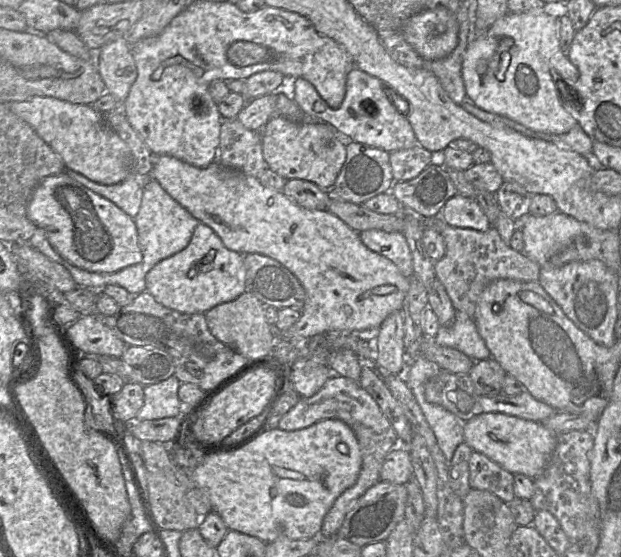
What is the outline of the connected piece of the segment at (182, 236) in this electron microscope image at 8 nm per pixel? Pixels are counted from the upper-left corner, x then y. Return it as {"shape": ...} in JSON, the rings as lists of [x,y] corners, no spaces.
{"shape":[[[65,170],[65,173],[84,187],[110,200],[129,217],[134,218],[138,232],[138,242],[143,255],[140,263],[114,273],[80,269],[62,258],[49,243],[46,232],[41,228],[37,228],[33,234],[34,237],[29,240],[29,244],[50,260],[63,265],[70,272],[78,287],[102,290],[106,285],[112,284],[125,288],[133,295],[146,291],[145,277],[147,273],[160,261],[185,249],[192,239],[194,230],[200,223],[188,210],[174,200],[155,179],[151,178],[151,181],[144,186],[138,176],[131,174],[121,183],[102,185],[73,170]]]}

